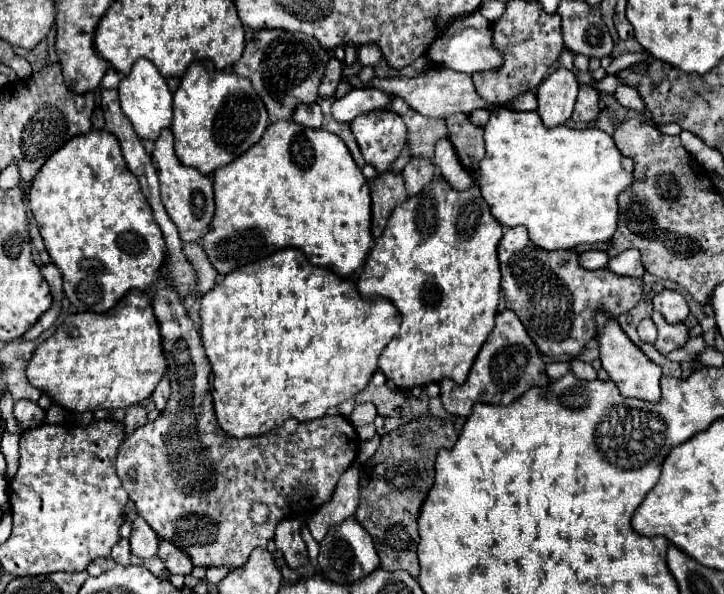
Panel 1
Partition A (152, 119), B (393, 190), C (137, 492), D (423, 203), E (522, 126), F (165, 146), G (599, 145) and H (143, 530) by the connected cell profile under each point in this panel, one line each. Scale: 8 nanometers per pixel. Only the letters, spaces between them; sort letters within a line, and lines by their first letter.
A
B
C
D
E G
F
H

